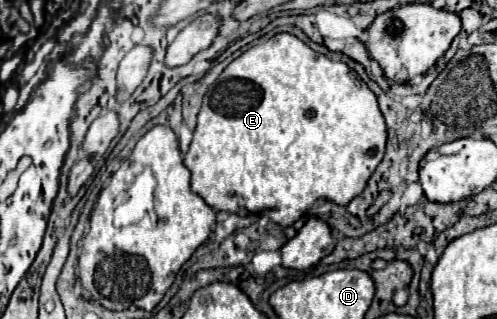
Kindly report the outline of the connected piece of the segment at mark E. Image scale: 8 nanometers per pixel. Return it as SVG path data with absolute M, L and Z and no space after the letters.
M278 33L266 43L254 45L248 51L244 51L238 59L234 59L216 79L214 89L204 95L202 109L198 113L198 125L194 129L194 139L190 143L190 149L184 157L184 165L192 173L192 191L198 193L214 211L228 211L236 215L244 213L270 213L272 221L276 221L282 227L294 225L318 199L328 199L338 205L348 205L354 197L358 197L368 183L368 177L374 173L378 163L382 161L386 151L387 127L384 123L384 117L378 109L376 95L368 89L368 85L342 61L332 61L330 57L316 53L310 49L304 41L290 33Z

